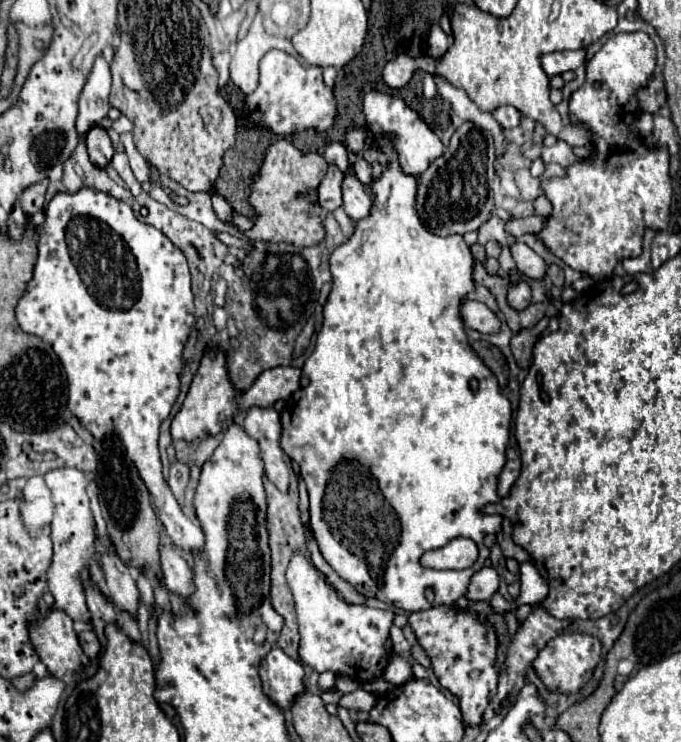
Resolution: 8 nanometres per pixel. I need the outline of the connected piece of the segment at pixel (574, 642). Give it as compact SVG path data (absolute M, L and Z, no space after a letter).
M561 634L561 638L553 638L553 642L541 650L541 658L535 662L535 670L549 690L559 688L561 692L575 694L591 678L591 672L597 666L599 658L601 642L597 642L597 638L589 634Z

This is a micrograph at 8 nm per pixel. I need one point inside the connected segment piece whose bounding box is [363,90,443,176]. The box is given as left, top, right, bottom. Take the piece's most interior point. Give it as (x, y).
(417, 145)

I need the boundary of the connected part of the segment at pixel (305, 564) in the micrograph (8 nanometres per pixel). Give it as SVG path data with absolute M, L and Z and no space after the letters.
M299 552L293 554L287 568L287 584L293 594L297 624L299 624L299 658L317 672L333 672L347 676L357 684L365 684L383 676L391 652L385 648L389 628L393 626L393 612L369 610L369 606L353 606L339 598L339 594L325 584L313 570L311 562Z

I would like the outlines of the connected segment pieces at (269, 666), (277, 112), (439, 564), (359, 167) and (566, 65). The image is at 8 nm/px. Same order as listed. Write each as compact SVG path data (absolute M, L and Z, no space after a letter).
M275 646L259 664L259 678L263 694L283 712L287 712L295 698L305 692L303 666L291 660L279 646Z
M269 50L259 64L259 86L245 96L245 118L277 136L291 136L309 128L317 132L331 130L337 114L335 96L325 86L321 72L323 68L319 66L303 66L297 58L281 50Z
M455 538L447 546L427 552L421 558L421 564L435 570L463 570L473 566L475 560L477 560L475 542L469 538Z
M363 158L357 160L353 168L355 168L355 176L357 176L363 184L371 184L371 180L373 180L373 178L371 178L371 166L369 166Z
M563 50L563 52L547 54L545 58L541 58L541 64L549 76L555 76L567 70L577 70L581 64L585 64L585 56L587 56L587 50L575 50L575 52Z

